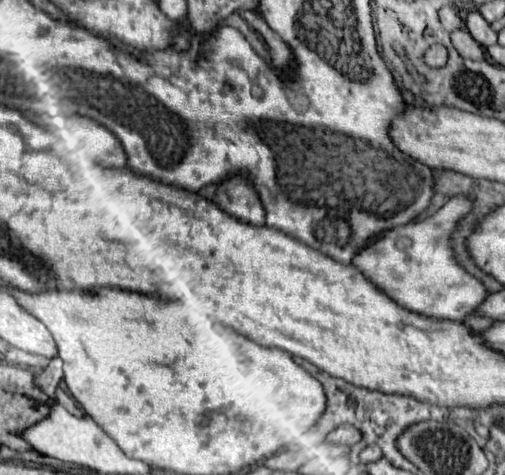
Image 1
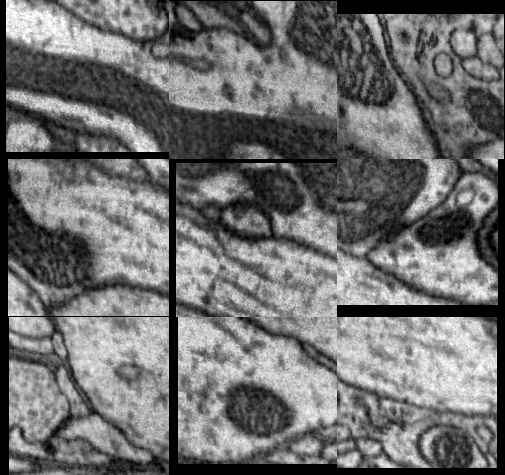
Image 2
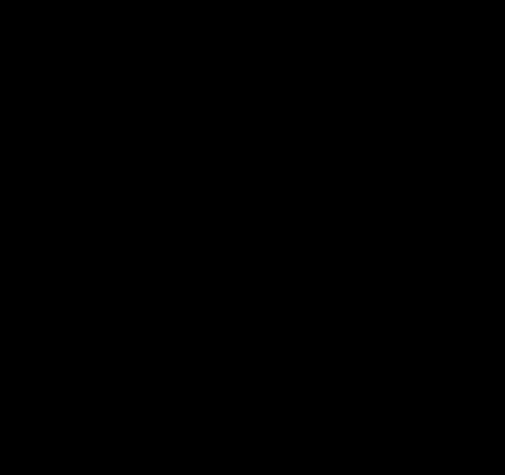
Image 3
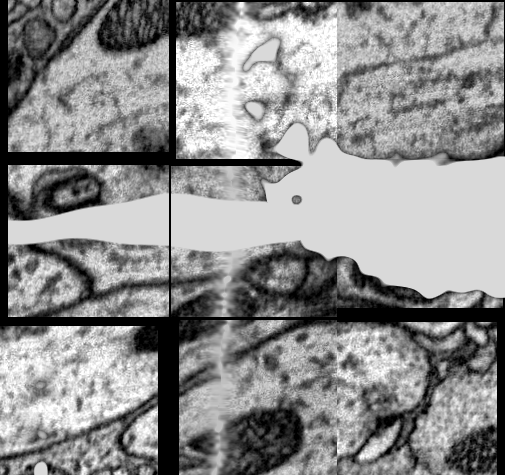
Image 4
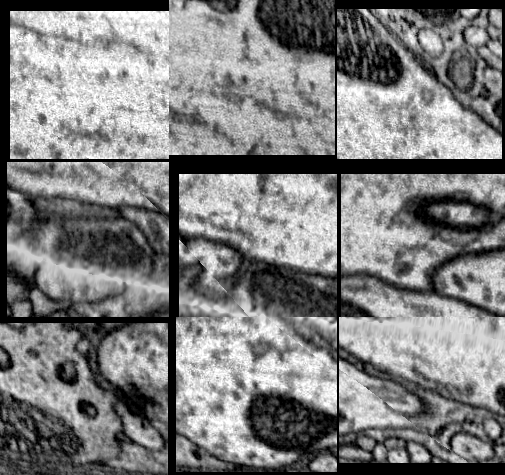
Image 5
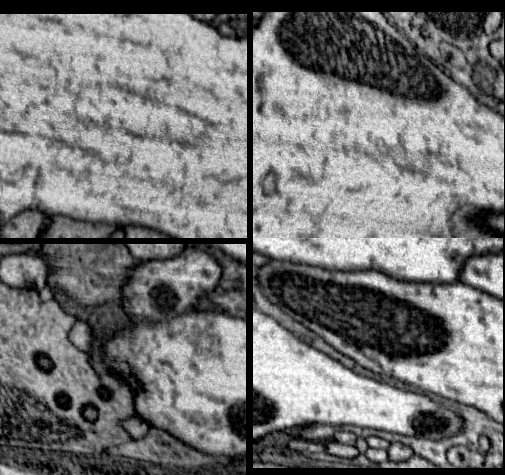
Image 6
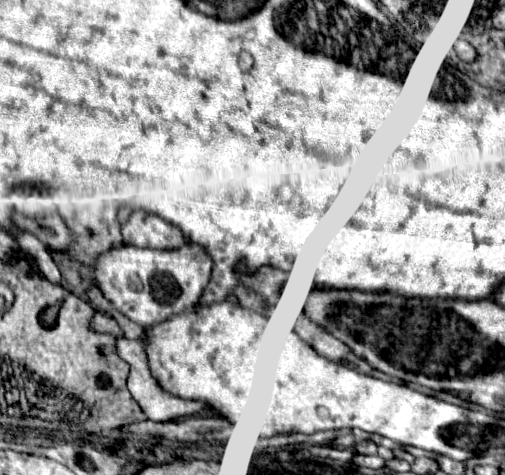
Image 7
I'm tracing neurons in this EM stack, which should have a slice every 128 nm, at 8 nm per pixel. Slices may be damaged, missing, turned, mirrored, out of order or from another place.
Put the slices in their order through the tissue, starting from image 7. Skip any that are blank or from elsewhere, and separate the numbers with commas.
7, 6, 5, 4, 2, 1

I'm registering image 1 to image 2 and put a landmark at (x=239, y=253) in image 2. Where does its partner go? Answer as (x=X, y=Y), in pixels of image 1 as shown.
(x=228, y=244)

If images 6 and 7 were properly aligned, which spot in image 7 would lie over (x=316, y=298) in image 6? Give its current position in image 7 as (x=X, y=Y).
(x=333, y=310)

